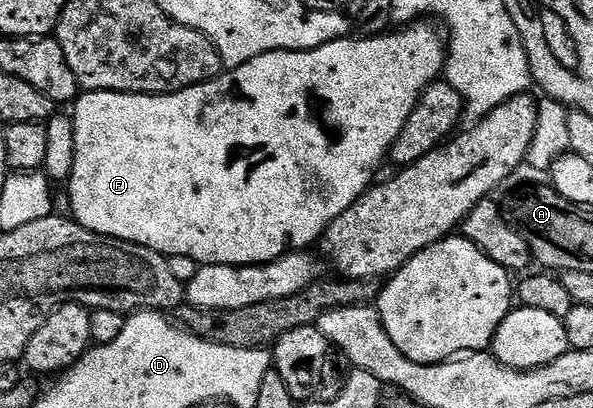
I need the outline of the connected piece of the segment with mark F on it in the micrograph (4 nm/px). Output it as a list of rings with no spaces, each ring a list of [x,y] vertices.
[[[412,22],[402,30],[391,30],[379,36],[363,36],[358,38],[359,40],[351,40],[352,38],[329,40],[325,46],[314,48],[308,52],[270,52],[269,54],[261,54],[241,66],[224,71],[222,74],[214,76],[211,80],[206,80],[204,84],[198,84],[180,92],[169,92],[161,96],[144,96],[134,92],[84,91],[73,104],[73,109],[75,108],[73,119],[75,122],[75,137],[77,138],[77,154],[73,162],[69,187],[71,187],[71,208],[75,211],[73,213],[74,219],[82,228],[87,228],[90,232],[96,232],[98,236],[112,236],[118,240],[128,240],[134,244],[145,246],[154,252],[160,252],[162,256],[168,258],[173,256],[193,258],[200,266],[204,264],[268,264],[277,258],[287,255],[288,252],[310,249],[310,244],[318,236],[320,239],[326,233],[328,226],[337,218],[341,218],[341,214],[345,214],[345,210],[349,210],[349,206],[353,206],[353,202],[357,202],[357,198],[364,196],[367,193],[367,189],[376,183],[375,171],[382,166],[383,160],[385,164],[385,161],[390,157],[391,148],[397,142],[401,130],[405,130],[405,126],[409,122],[409,116],[415,112],[415,108],[418,106],[424,92],[426,92],[429,85],[435,83],[436,80],[444,75],[447,67],[448,45],[445,43],[440,29],[434,23],[431,23],[432,25],[427,23],[431,22]]]

